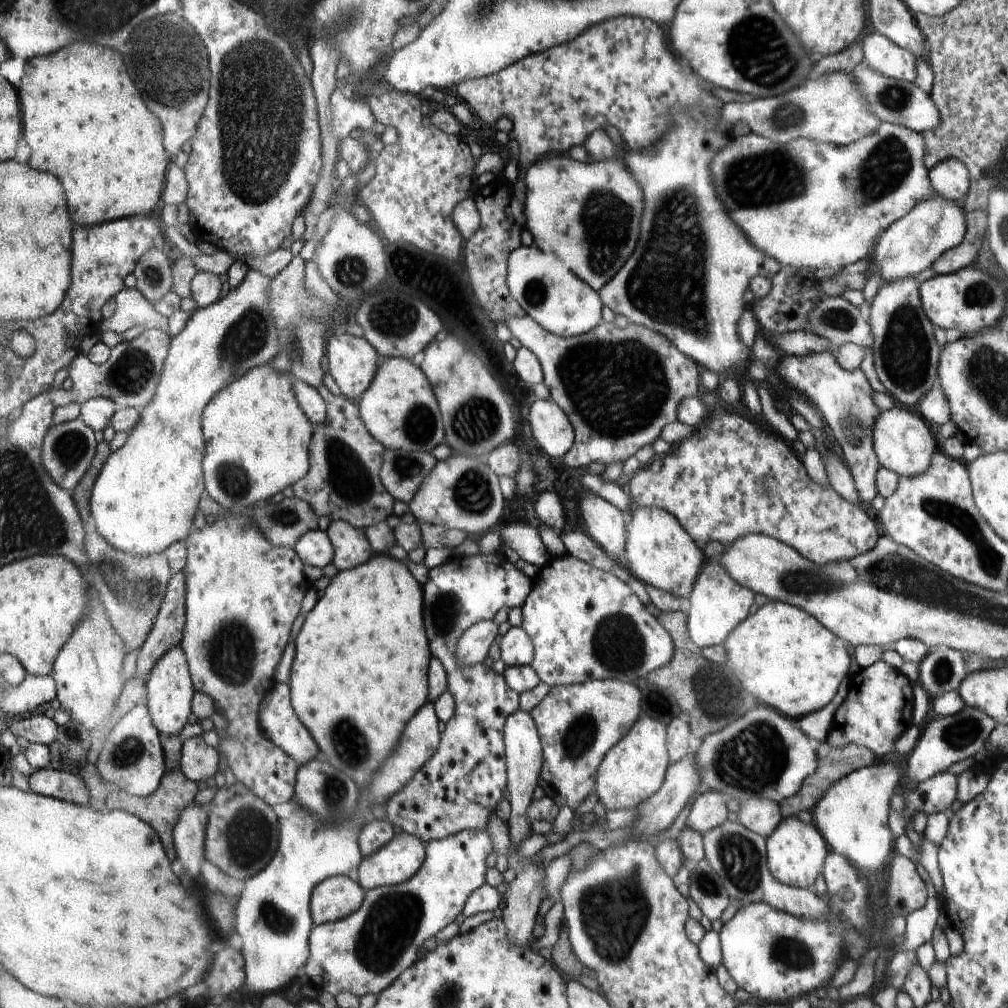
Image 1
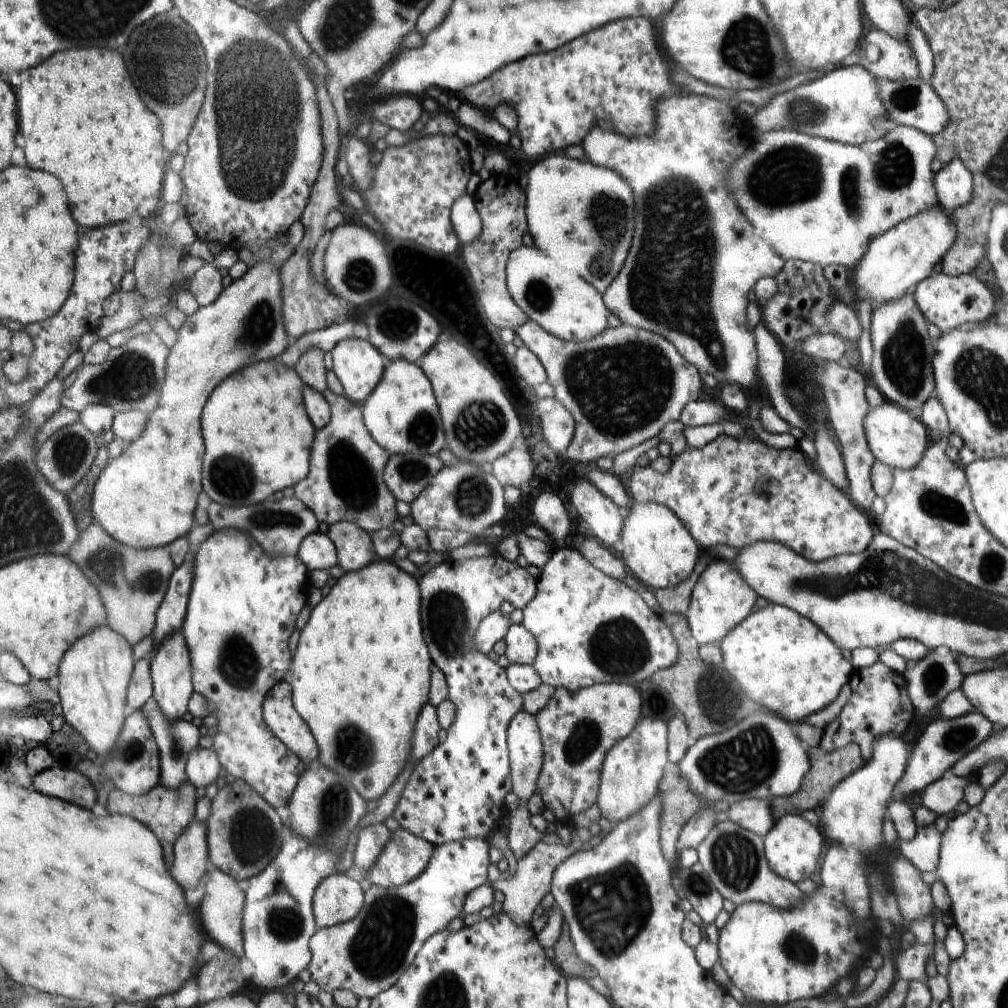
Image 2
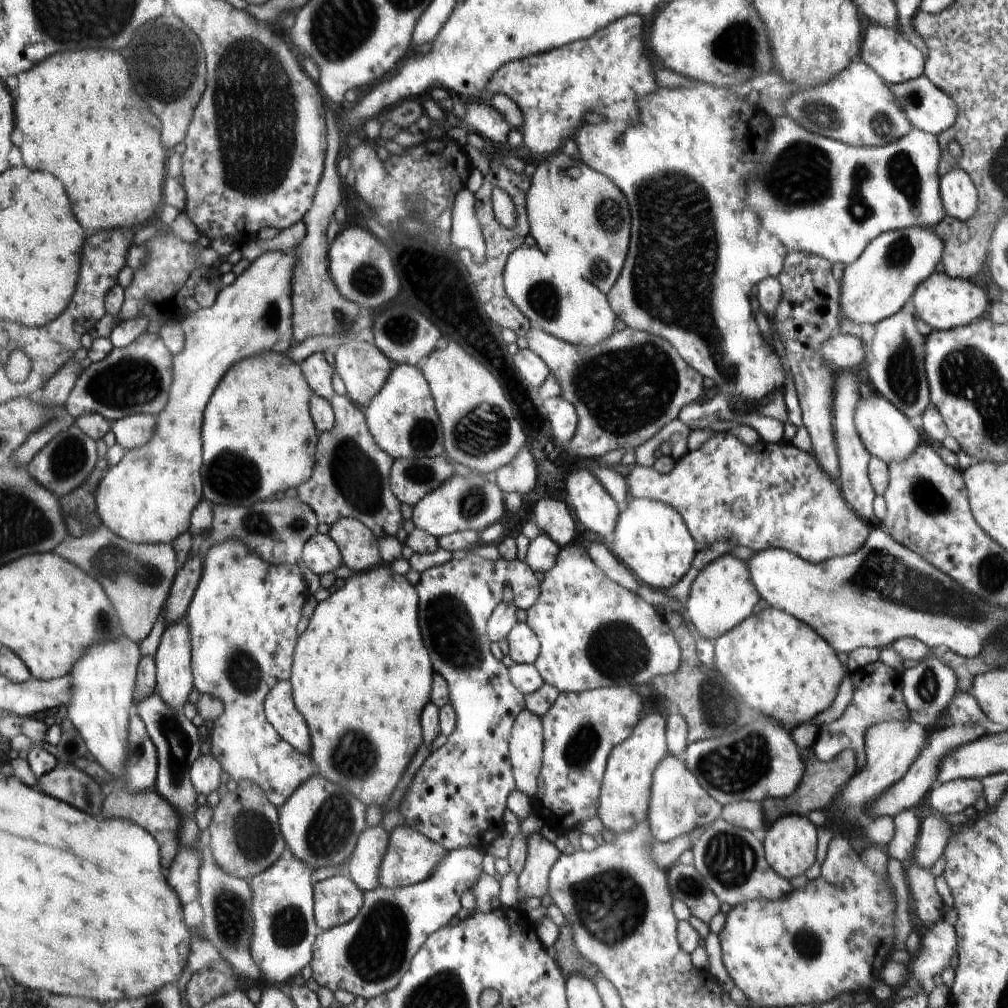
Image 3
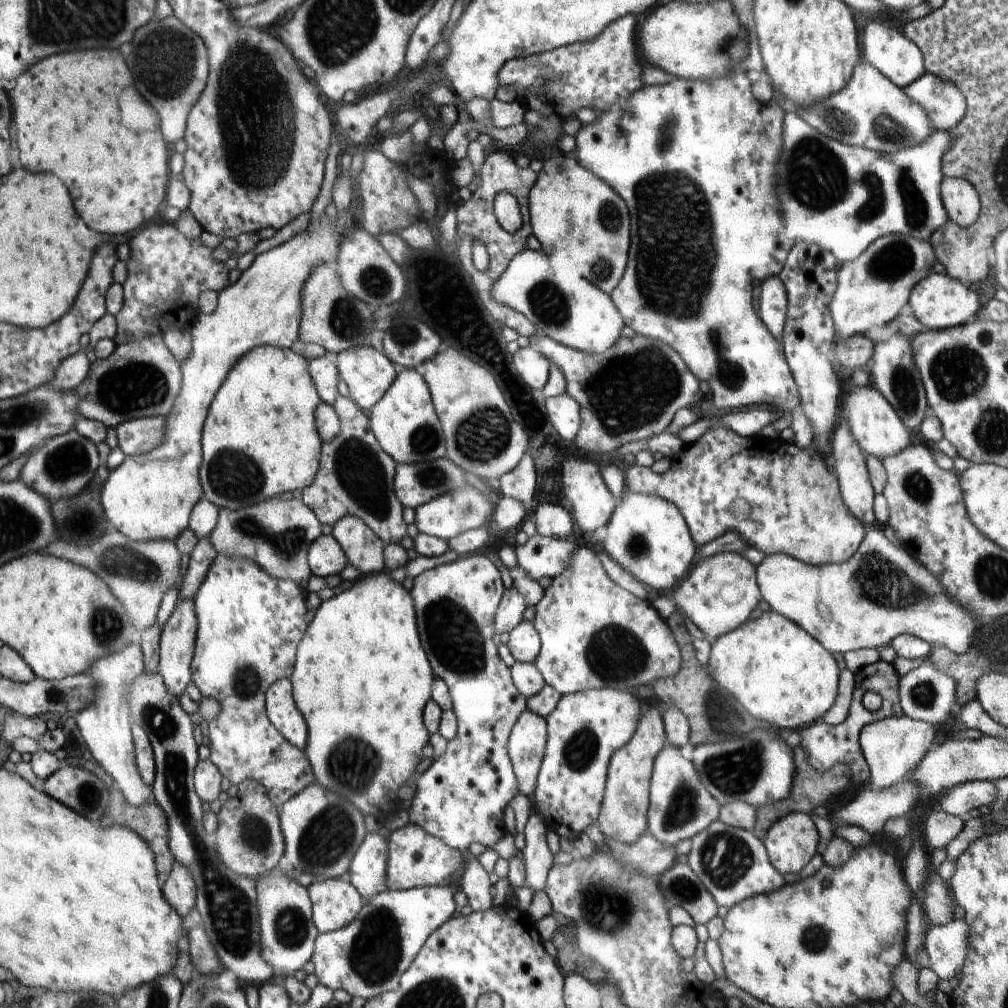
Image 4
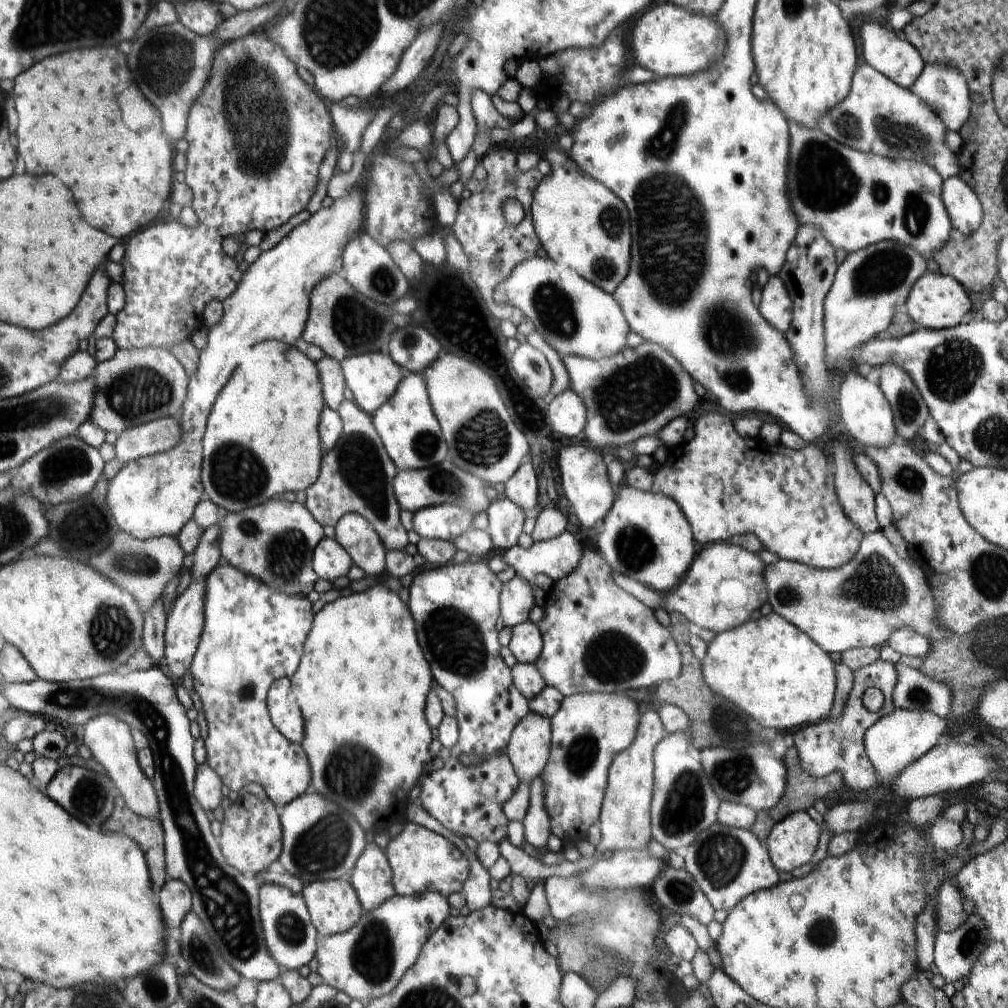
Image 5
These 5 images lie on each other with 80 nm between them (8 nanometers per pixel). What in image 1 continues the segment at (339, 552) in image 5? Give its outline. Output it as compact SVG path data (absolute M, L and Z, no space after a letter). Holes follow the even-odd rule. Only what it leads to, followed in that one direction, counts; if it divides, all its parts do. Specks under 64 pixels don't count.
M319 528L304 534L293 549L301 555L302 562L322 569L333 562L336 554L329 535Z

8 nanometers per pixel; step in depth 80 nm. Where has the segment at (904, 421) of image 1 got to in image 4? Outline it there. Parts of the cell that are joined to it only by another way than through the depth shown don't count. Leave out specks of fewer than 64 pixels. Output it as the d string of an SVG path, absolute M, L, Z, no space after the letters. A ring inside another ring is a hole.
M872 384L865 386L844 386L840 400L841 413L846 418L853 437L860 444L865 455L881 459L900 453L909 443L907 426L901 421L899 414L890 406L888 399Z

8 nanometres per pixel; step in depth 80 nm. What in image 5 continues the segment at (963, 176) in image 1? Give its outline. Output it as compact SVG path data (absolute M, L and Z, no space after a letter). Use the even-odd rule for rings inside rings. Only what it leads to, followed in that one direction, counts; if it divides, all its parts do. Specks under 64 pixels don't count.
M958 175L943 179L942 200L952 226L962 234L972 234L983 219L980 199Z

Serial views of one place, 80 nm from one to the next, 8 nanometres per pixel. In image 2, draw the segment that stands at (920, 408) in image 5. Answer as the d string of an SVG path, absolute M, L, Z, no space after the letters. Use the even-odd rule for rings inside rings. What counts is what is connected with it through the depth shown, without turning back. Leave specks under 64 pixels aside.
M907 295L895 303L883 303L871 314L871 343L873 348L870 364L869 383L874 385L886 401L896 403L912 415L917 415L921 406L934 394L935 384L932 357L935 347L934 337L927 329L928 322L918 308L912 295Z

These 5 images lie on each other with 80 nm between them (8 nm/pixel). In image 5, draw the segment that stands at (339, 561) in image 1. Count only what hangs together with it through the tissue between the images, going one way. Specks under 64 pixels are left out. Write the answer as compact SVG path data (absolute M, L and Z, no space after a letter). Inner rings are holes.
M346 513L335 526L335 539L367 576L380 576L385 569L384 541L361 514Z

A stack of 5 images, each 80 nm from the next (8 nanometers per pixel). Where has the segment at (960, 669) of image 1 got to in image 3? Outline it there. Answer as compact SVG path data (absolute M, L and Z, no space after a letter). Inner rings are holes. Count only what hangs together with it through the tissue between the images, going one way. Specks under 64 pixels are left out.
M947 646L929 648L924 660L901 674L903 701L908 709L909 718L923 727L933 728L936 718L944 710L947 710L950 700L955 697L956 691L958 691L958 677L941 657L946 651L950 651Z

